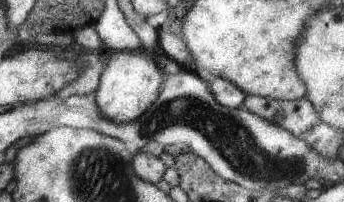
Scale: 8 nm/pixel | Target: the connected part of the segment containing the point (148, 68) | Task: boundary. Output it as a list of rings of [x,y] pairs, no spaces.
[[[113,52],[107,62],[107,69],[97,91],[97,102],[102,114],[116,124],[132,124],[144,116],[162,95],[166,73],[154,62],[148,52]]]

